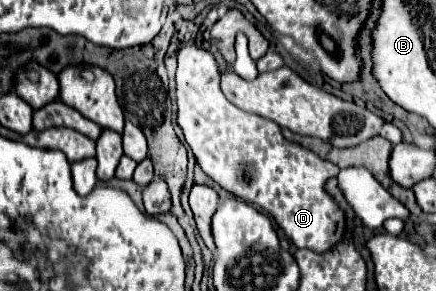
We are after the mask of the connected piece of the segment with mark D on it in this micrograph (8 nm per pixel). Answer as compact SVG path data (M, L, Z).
M182 47L178 51L178 69L176 69L176 99L178 99L178 125L190 145L200 169L216 181L222 189L230 191L232 195L258 205L268 215L274 217L278 227L290 237L296 247L312 249L322 253L336 245L346 227L346 219L332 197L324 191L324 183L330 177L338 175L338 167L326 159L320 159L316 153L300 147L298 143L290 143L282 137L280 127L260 115L246 113L224 99L220 91L220 69L216 59L210 51L200 47Z

